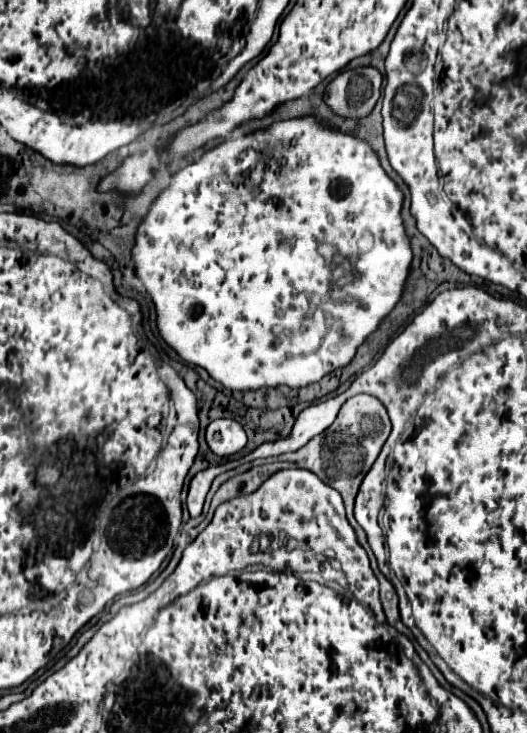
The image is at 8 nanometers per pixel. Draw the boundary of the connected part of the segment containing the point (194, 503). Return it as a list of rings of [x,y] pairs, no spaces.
[[[227,461],[223,465],[213,465],[213,467],[207,467],[205,471],[199,471],[193,479],[191,479],[191,485],[189,485],[189,495],[187,495],[187,509],[191,513],[191,517],[199,517],[201,515],[201,509],[203,509],[203,503],[205,503],[205,497],[207,497],[207,491],[213,483],[213,479],[229,469],[235,467],[235,461]]]

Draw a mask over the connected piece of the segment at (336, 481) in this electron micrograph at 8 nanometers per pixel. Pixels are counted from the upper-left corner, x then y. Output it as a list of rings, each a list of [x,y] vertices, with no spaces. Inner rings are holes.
[[[355,395],[345,401],[335,423],[329,429],[325,429],[321,435],[313,437],[303,449],[289,453],[289,461],[295,463],[297,467],[313,471],[323,483],[335,487],[341,493],[347,515],[353,521],[351,511],[359,485],[367,475],[367,471],[371,469],[371,465],[375,463],[389,433],[391,433],[391,421],[383,403],[373,395]]]

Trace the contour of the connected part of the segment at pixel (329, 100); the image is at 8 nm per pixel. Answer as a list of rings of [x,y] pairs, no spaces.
[[[359,67],[339,73],[325,89],[327,107],[345,119],[367,117],[381,91],[381,73],[375,67]]]

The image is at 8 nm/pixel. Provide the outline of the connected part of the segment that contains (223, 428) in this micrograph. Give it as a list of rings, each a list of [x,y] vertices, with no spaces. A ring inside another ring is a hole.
[[[215,419],[215,421],[211,421],[205,437],[207,437],[209,449],[219,457],[239,453],[247,443],[247,435],[243,431],[243,425],[235,419]]]

